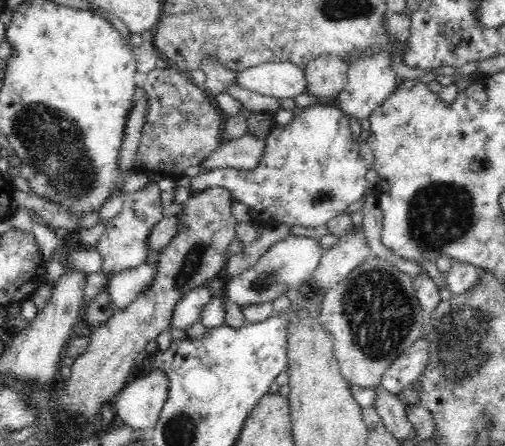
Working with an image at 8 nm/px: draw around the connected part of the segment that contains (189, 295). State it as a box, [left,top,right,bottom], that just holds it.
[172,285,213,331]

